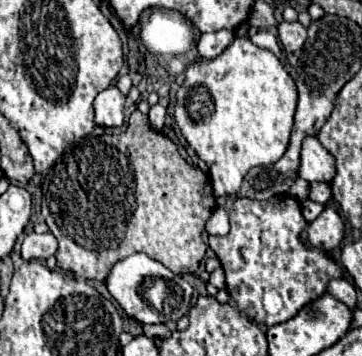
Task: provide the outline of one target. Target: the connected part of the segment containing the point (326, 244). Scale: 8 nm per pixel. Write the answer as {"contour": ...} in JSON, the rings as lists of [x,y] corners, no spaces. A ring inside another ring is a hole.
{"contour":[[[326,207],[310,225],[308,225],[308,241],[312,247],[330,253],[340,245],[344,237],[344,221],[340,219],[334,207]]]}

